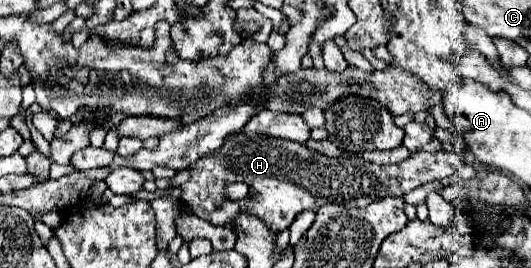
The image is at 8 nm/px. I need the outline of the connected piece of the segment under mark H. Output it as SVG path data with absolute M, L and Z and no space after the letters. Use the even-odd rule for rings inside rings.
M239 132L229 136L217 152L191 164L191 178L181 186L181 200L193 210L193 214L215 226L229 226L237 212L247 210L259 216L273 232L283 232L305 210L317 212L321 206L333 202L343 204L345 208L365 208L385 196L403 198L407 192L425 182L453 176L463 164L465 162L457 152L441 150L435 154L415 152L401 164L381 166L361 158L327 158L291 140ZM229 182L245 182L255 192L245 200L231 202L223 196L223 188Z

